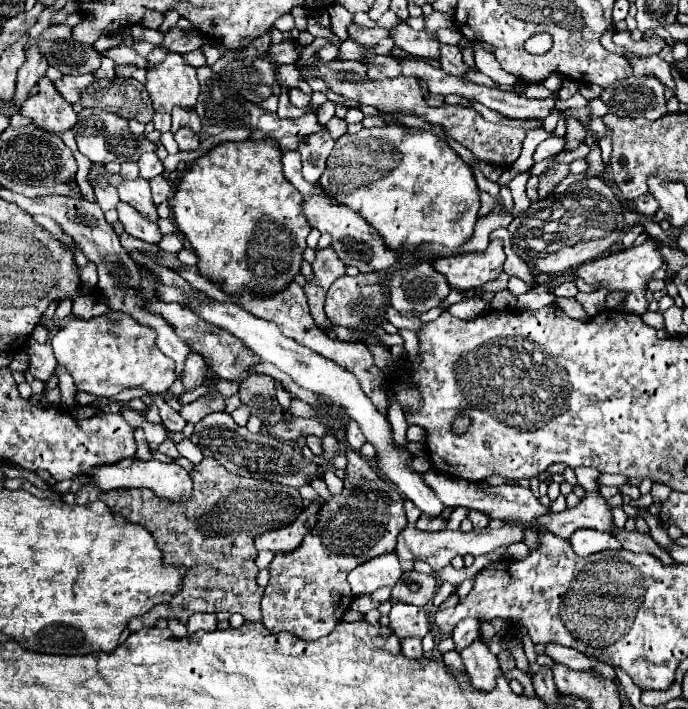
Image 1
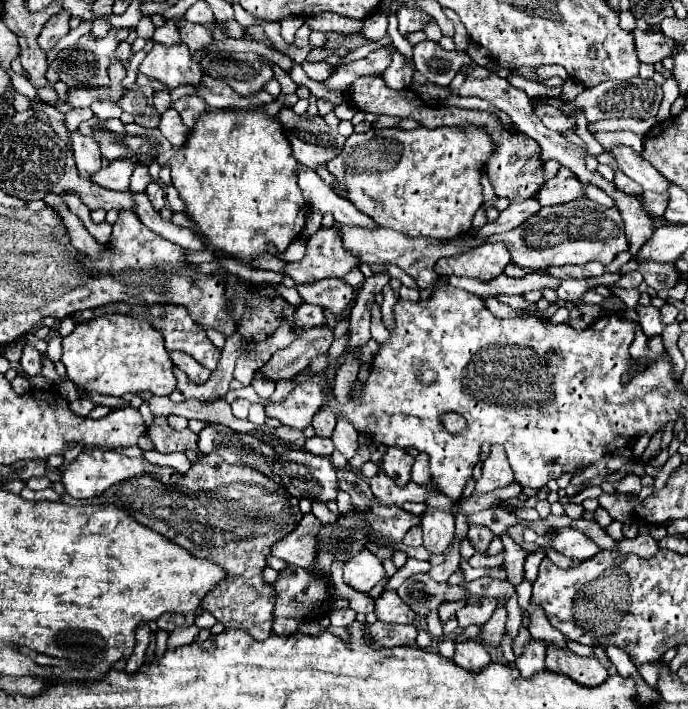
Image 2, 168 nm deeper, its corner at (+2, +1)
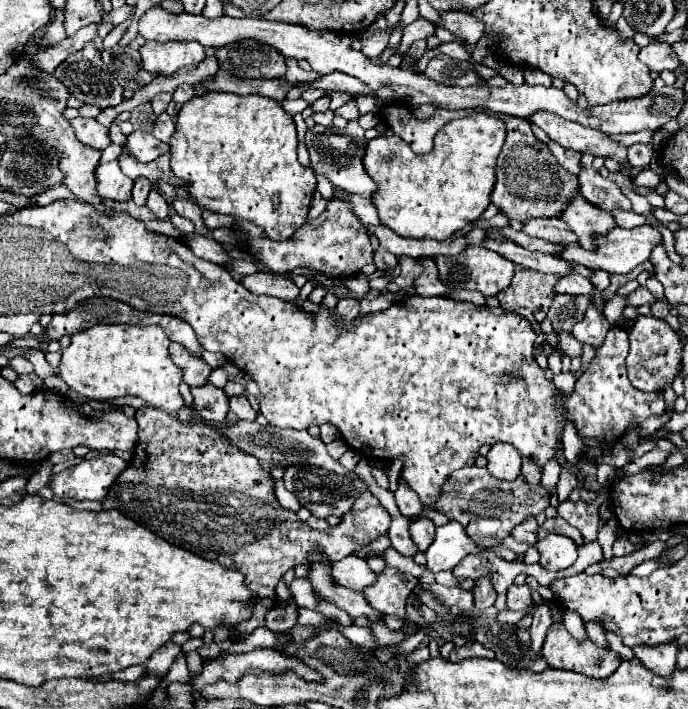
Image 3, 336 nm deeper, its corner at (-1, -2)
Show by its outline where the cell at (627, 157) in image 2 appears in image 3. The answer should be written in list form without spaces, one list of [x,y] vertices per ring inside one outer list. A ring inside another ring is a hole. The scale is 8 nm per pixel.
[[[537,112],[537,116],[531,116],[529,120],[533,124],[537,124],[541,130],[545,130],[549,134],[549,138],[553,142],[561,144],[563,148],[571,148],[581,154],[589,152],[593,156],[611,158],[621,164],[619,172],[623,176],[629,176],[633,166],[627,160],[627,146],[619,144],[609,134],[595,130],[595,128],[589,128],[589,126],[581,126],[577,122],[561,120],[559,116],[553,116],[549,112]]]

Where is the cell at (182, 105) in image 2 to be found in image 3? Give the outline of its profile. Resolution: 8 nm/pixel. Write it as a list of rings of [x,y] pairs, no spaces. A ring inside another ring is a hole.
[[[183,84],[183,86],[179,86],[175,92],[173,92],[173,100],[175,100],[175,110],[179,112],[181,110],[181,106],[185,104],[185,102],[189,102],[191,98],[193,98],[195,94],[193,94],[193,86],[189,86],[189,84]]]

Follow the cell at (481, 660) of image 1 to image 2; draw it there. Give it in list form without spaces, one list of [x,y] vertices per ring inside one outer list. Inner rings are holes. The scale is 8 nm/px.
[[[474,639],[456,643],[456,653],[454,653],[454,663],[464,667],[464,669],[476,669],[480,671],[482,667],[486,667],[490,663],[490,653],[486,651],[486,647]]]

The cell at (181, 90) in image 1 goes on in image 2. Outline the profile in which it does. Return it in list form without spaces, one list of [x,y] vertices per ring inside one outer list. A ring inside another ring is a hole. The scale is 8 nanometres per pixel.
[[[154,43],[140,63],[140,73],[162,81],[170,89],[188,83],[200,83],[202,79],[202,67],[192,59],[184,43],[176,43],[172,47]]]

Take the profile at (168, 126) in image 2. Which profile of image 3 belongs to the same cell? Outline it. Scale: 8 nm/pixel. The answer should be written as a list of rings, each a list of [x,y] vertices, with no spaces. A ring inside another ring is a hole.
[[[163,112],[161,116],[157,116],[155,128],[153,128],[153,136],[157,140],[161,140],[161,142],[169,142],[171,136],[173,136],[173,132],[175,132],[175,120],[167,112]]]

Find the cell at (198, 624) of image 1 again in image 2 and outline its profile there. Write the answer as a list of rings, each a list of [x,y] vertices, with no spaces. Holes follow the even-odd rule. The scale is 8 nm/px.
[[[184,625],[184,627],[176,627],[170,637],[168,637],[168,649],[178,649],[182,645],[190,645],[194,641],[194,637],[198,635],[198,627],[196,625]]]

